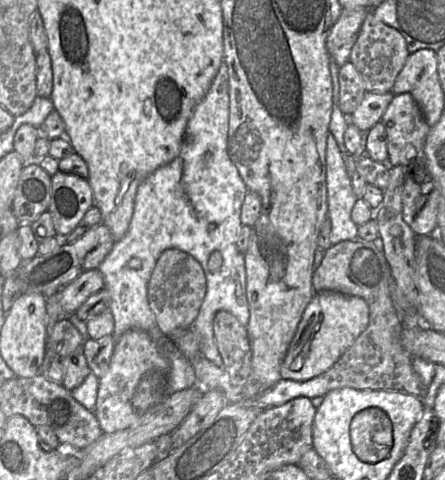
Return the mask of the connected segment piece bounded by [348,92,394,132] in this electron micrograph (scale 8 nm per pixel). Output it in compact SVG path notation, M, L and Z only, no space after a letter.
M365 92L365 95L356 110L348 117L348 121L361 132L369 131L381 120L387 106L393 99L391 92Z

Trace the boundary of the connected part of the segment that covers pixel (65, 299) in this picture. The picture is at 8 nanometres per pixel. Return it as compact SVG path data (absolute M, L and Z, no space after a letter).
M98 269L83 272L57 293L62 316L74 314L89 296L104 286L104 278Z

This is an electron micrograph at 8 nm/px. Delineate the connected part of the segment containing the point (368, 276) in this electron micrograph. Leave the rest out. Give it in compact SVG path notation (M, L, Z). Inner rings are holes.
M379 238L374 242L352 240L331 246L324 253L318 269L313 272L314 295L330 291L359 297L369 307L367 328L341 358L320 375L327 380L330 392L342 388L353 388L402 392L421 399L425 397L428 388L422 384L413 370L413 357L401 345L400 337L404 326L390 297L390 278L390 266L380 246Z

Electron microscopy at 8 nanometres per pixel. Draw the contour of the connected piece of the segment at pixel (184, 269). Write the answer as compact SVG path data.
M165 250L151 273L147 297L161 332L169 338L192 328L206 294L206 278L201 265L188 253Z

